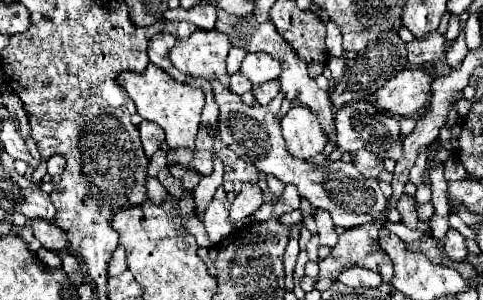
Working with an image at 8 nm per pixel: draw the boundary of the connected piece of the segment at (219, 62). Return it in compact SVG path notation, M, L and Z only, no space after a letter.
M198 28L188 38L176 42L170 50L170 62L192 76L202 76L206 80L220 80L228 84L230 76L226 74L226 56L230 50L230 40L218 30Z

